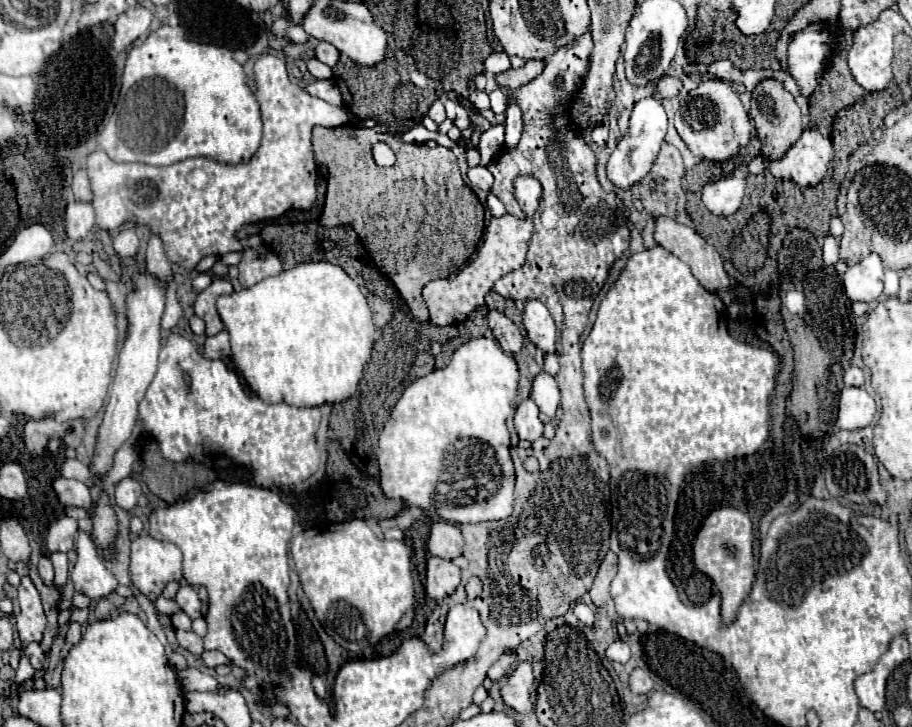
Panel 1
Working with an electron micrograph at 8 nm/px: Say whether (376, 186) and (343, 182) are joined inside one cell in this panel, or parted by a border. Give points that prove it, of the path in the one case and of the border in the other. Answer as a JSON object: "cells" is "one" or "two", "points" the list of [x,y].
{"cells":"one","points":[[359,176]]}

